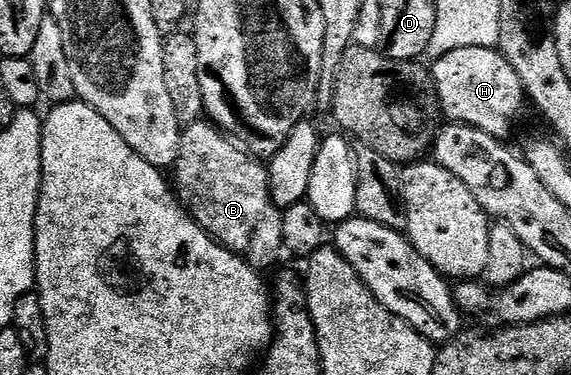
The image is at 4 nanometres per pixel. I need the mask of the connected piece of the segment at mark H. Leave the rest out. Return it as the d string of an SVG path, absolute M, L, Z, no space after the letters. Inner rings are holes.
M456 48L433 59L432 73L438 93L438 105L451 123L462 122L466 126L482 130L488 136L508 139L514 130L514 121L521 116L522 105L525 107L528 99L520 84L520 76L516 76L512 64L508 64L501 50Z

